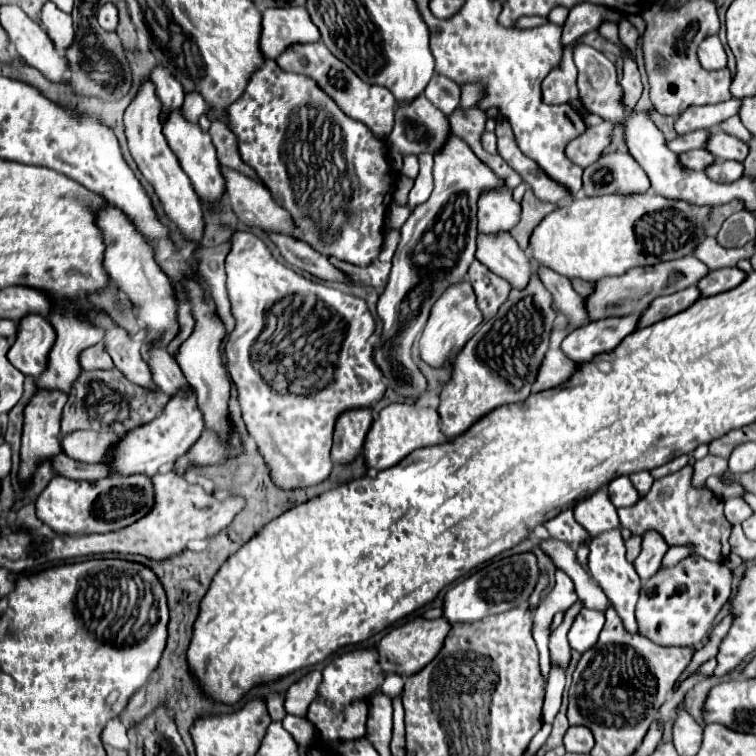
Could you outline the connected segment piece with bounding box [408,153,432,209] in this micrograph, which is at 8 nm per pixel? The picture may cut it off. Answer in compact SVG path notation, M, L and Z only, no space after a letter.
M424 153L420 155L420 185L414 185L414 189L410 191L408 207L414 209L420 203L428 201L430 193L432 193L432 155Z

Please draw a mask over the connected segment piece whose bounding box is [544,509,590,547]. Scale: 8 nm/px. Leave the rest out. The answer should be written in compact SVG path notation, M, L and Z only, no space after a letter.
M566 509L566 513L558 513L558 517L546 521L544 527L548 529L550 537L560 539L560 541L566 541L566 543L570 543L574 547L578 543L590 539L590 535L586 533L586 529L582 529L582 525L576 523L576 519L572 515L572 509Z

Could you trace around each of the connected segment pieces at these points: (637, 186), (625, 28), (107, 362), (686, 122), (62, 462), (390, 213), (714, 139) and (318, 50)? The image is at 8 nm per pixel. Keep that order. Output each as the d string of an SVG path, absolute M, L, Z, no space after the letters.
M604 153L596 163L584 169L584 193L608 195L608 193L642 193L650 189L650 181L644 169L630 157L630 153Z
M622 17L622 19L618 21L618 33L622 44L633 51L634 47L636 47L636 41L640 39L638 29L636 29L636 27L626 19L626 17Z
M96 343L90 349L84 349L80 353L78 361L80 361L82 369L86 369L86 371L92 371L92 369L110 369L112 367L112 359L106 353L104 343Z
M730 99L726 103L716 103L716 105L708 105L708 107L690 107L690 109L686 109L686 115L676 119L676 131L680 135L686 135L696 129L718 127L728 117L738 115L740 107L742 107L742 101L738 101L738 99Z
M58 453L50 459L54 471L62 477L68 479L84 479L84 481L96 481L102 477L110 477L110 471L106 465L90 465L90 463L82 463L82 461L74 461L70 459L66 453Z
M392 203L392 205L388 207L388 211L386 211L386 227L400 231L408 217L410 217L410 209L408 209L408 207L402 207L402 205Z
M716 131L710 135L706 149L714 153L716 159L734 159L734 161L744 161L748 155L748 145L732 135L726 135L724 131Z
M316 41L316 43L306 43L306 45L290 45L286 51L282 51L276 57L276 63L284 69L284 71L292 71L292 73L302 73L312 77L314 81L318 81L318 85L330 93L330 97L334 97L336 105L352 119L364 123L366 127L372 129L372 133L380 139L386 139L393 129L395 122L396 99L394 95L380 85L370 85L364 83L362 79L358 79L358 75L354 75L342 61L338 61L324 43Z

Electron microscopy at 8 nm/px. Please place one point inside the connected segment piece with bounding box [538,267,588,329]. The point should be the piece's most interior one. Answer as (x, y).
(565, 299)

